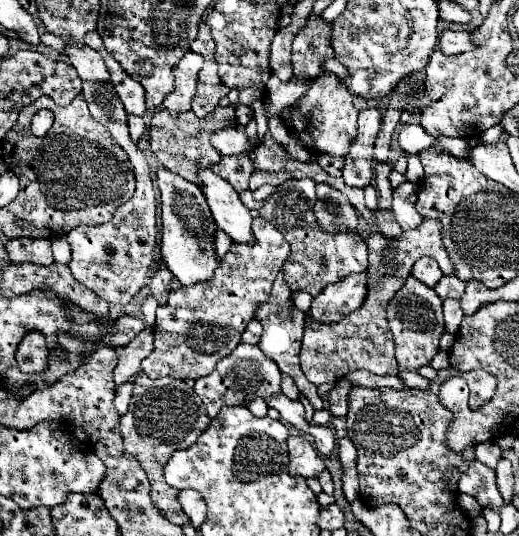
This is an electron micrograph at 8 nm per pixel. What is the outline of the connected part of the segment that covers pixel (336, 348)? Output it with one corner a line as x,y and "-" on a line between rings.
422,220
418,228
406,230
398,238
386,238
378,230
368,236
366,240
368,244
368,270
366,270
368,294
362,306
350,312
348,316
344,316
344,320
336,324
306,324
302,350
300,350
300,366
302,366
304,376
312,384
320,386
324,382
340,380
346,372
352,372
352,370
368,370
378,376
398,374
394,342
392,342
390,328
386,322
386,304
390,296
394,296
394,292
402,288
402,284
406,282
410,274
410,268
422,256
434,258
440,264
440,270
444,274
456,276
454,262
446,254
446,246
442,242
440,230
442,230
442,224
438,220

